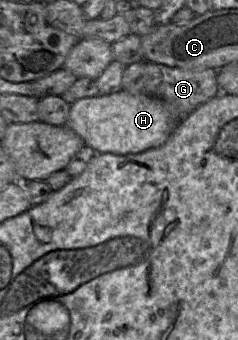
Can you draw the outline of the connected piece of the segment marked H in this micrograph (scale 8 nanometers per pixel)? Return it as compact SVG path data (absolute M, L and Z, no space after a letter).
M120 90L109 95L79 99L70 104L66 124L96 153L127 155L161 146L170 137L178 119L170 106L144 93L130 94Z

